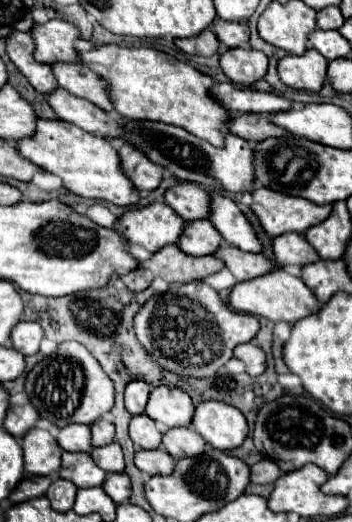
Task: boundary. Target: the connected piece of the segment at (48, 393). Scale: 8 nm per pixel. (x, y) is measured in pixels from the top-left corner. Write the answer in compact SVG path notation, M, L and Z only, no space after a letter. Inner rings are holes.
M75 341L61 343L57 353L51 357L45 357L41 363L37 363L29 373L25 381L25 391L29 393L31 403L37 407L43 419L65 427L71 423L93 423L101 419L107 411L111 411L115 403L115 387L113 381L105 375L103 367L97 363L97 359Z

